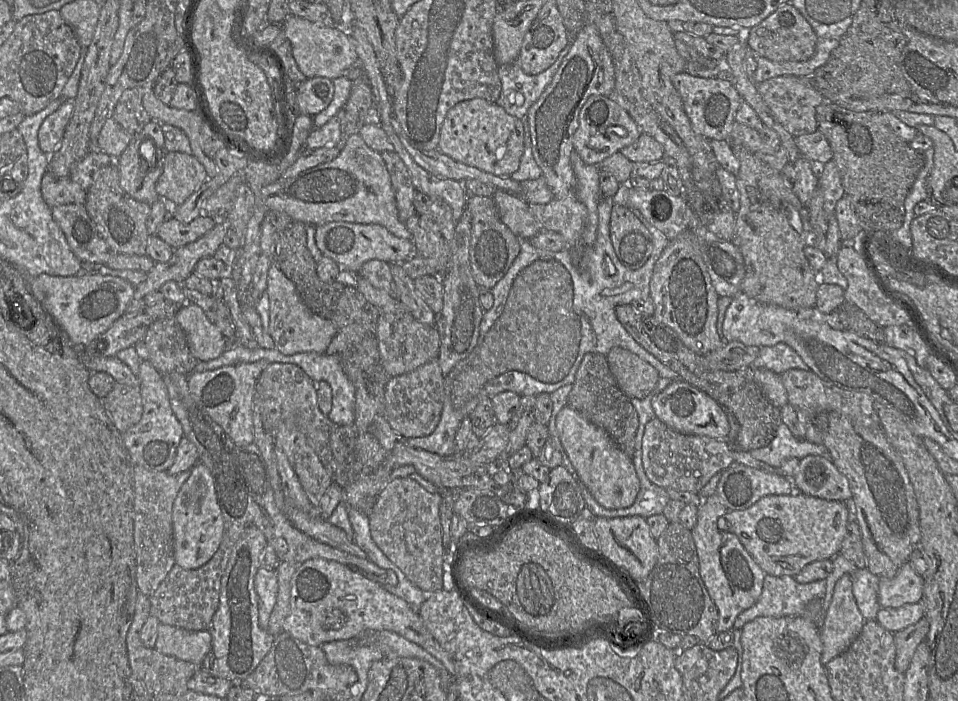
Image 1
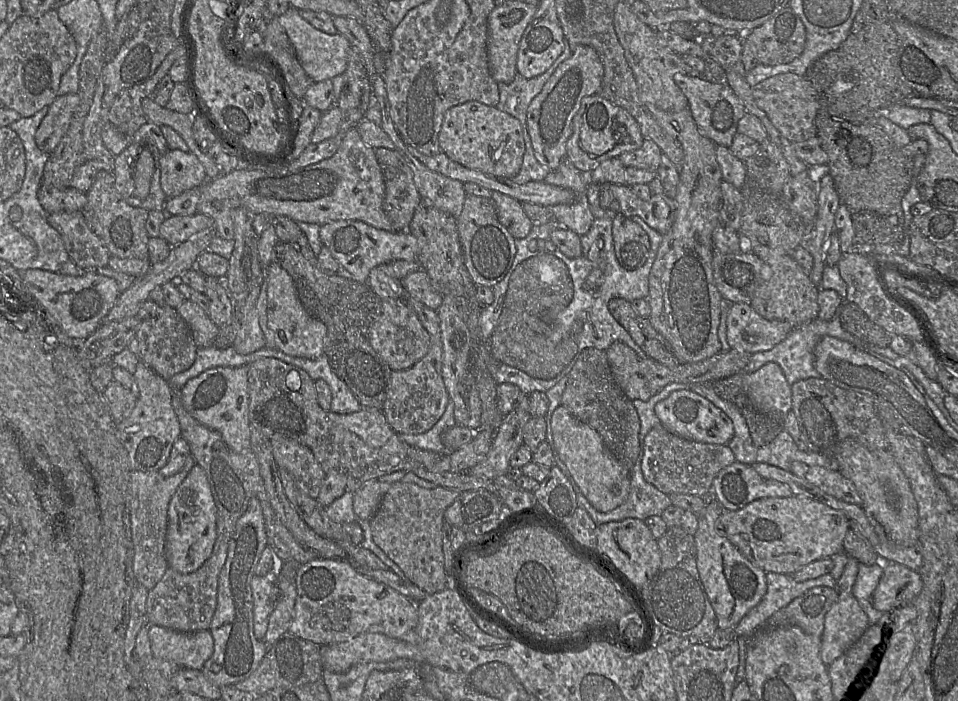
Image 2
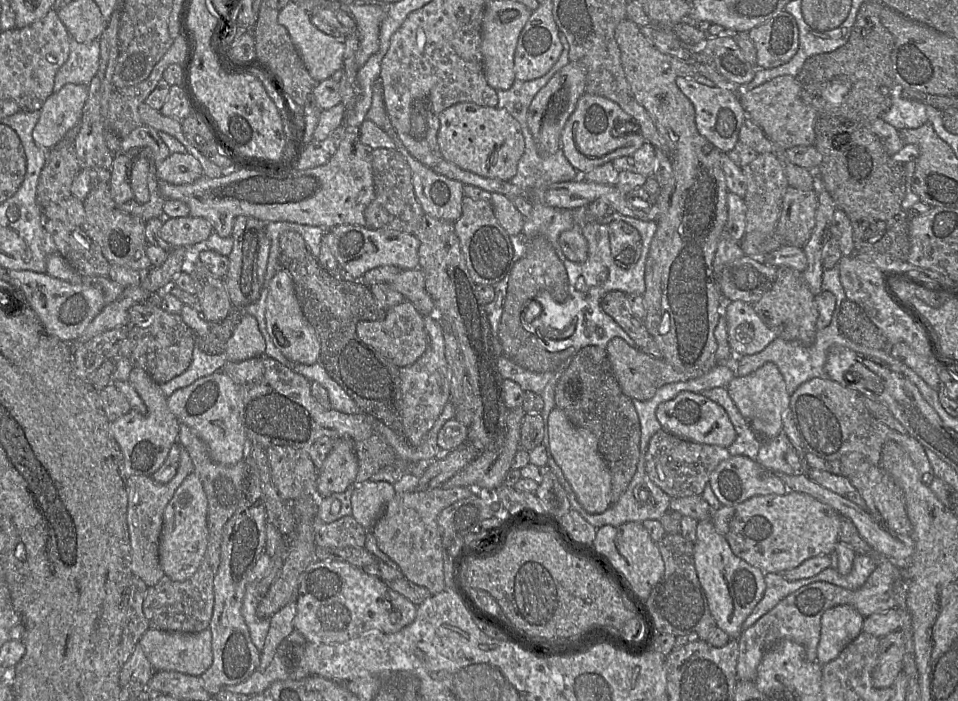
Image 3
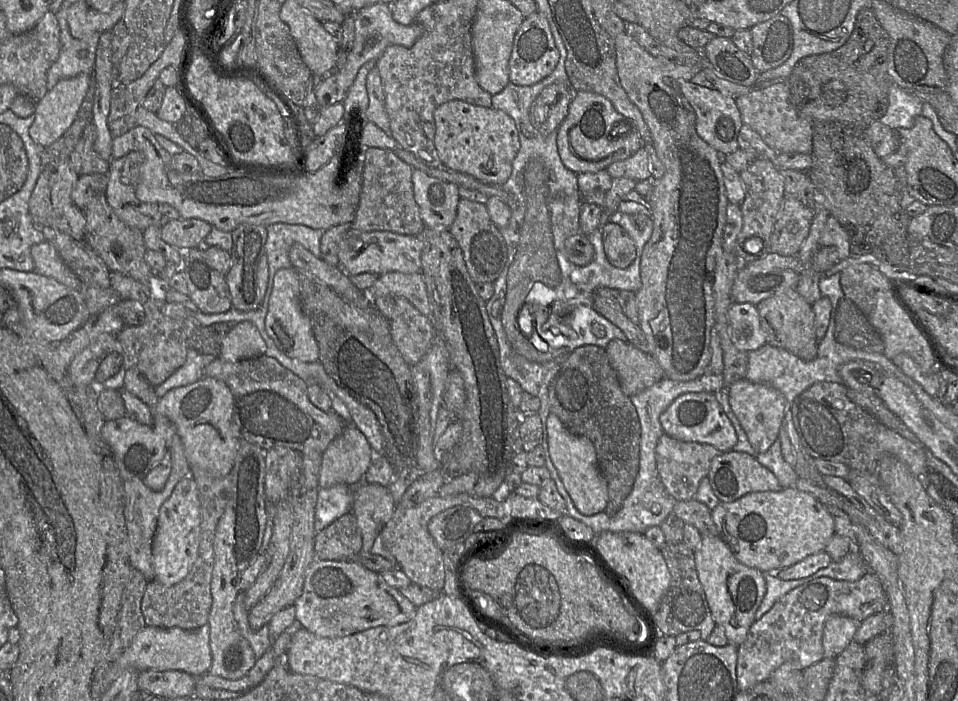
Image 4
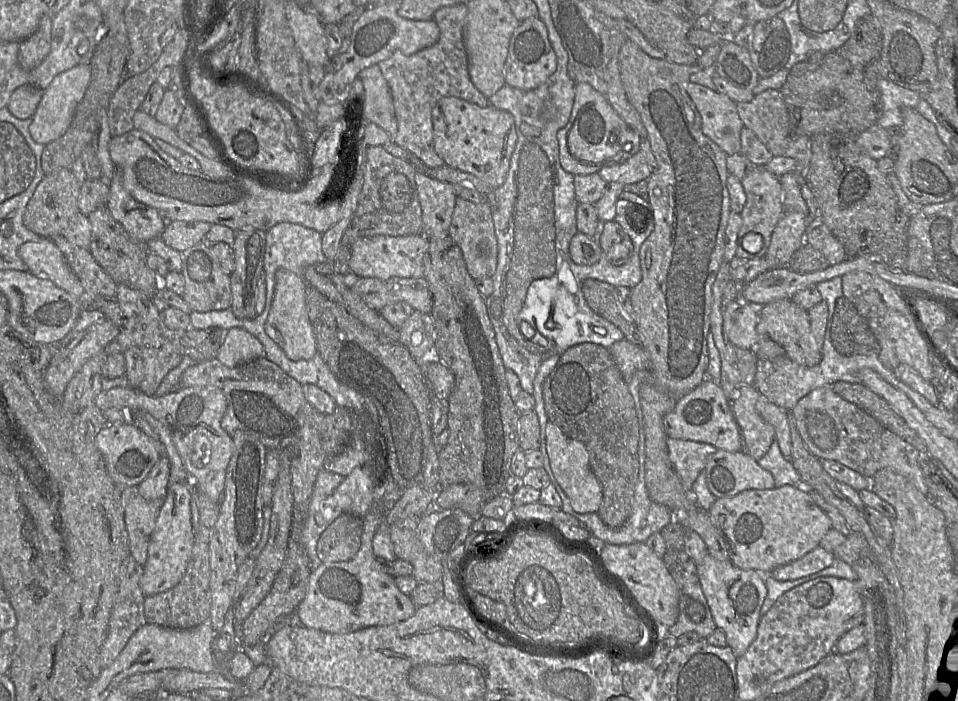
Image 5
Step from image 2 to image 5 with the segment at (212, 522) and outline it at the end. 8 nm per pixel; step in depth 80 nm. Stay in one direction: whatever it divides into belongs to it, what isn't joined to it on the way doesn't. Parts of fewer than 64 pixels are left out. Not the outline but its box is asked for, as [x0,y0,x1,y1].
[140,482,196,597]

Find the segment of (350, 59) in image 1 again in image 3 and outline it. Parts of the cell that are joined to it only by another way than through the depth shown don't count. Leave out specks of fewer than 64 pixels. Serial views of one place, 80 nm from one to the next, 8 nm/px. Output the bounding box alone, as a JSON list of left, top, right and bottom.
[278,3,345,82]

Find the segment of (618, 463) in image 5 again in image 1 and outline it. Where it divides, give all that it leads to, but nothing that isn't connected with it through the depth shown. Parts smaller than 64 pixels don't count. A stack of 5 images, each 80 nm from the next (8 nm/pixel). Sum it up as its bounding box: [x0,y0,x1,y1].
[568,352,639,458]

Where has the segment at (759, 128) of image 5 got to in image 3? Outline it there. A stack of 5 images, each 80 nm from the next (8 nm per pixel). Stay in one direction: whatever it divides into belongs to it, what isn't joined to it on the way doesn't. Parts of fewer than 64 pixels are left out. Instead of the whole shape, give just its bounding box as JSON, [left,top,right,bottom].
[738,75,818,150]

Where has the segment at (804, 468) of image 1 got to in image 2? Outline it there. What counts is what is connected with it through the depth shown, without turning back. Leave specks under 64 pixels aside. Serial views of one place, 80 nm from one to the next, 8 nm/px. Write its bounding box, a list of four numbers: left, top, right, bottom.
[804,466,861,506]

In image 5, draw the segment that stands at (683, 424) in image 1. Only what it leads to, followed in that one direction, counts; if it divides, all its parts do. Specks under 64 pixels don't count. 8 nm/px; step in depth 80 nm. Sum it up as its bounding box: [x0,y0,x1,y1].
[663,379,742,453]

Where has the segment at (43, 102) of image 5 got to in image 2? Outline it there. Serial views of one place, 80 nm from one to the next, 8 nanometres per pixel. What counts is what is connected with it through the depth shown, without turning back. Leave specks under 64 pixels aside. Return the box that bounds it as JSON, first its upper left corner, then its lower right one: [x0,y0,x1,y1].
[35,93,79,154]

